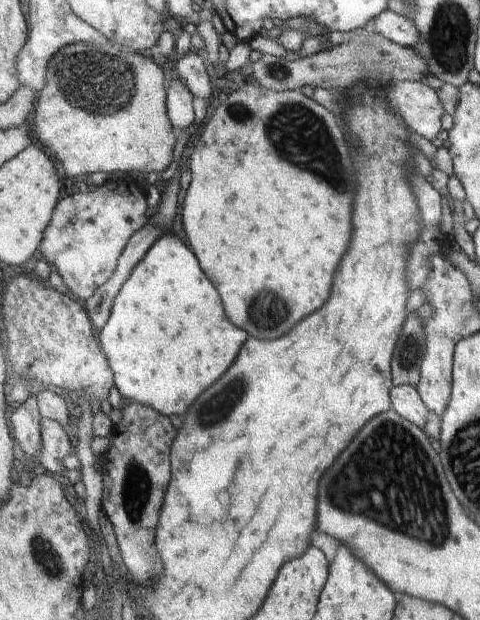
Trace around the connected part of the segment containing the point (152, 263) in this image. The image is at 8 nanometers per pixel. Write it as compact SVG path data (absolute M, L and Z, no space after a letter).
M169 232L159 237L143 260L133 268L129 280L124 282L113 302L109 322L99 335L101 348L113 370L114 386L123 401L141 403L170 418L173 415L183 417L188 413L193 400L197 400L207 386L213 386L233 366L250 337L229 320L223 300L209 282L199 260L175 234Z

